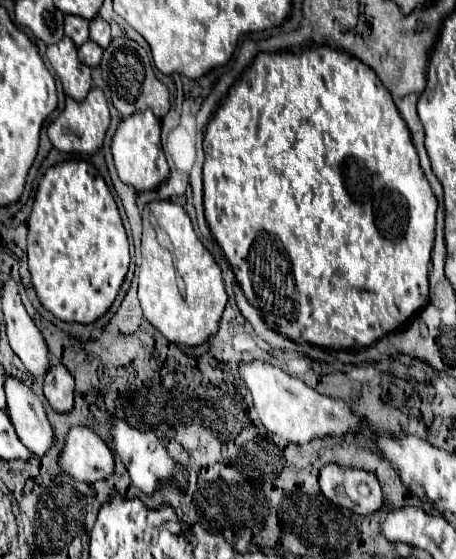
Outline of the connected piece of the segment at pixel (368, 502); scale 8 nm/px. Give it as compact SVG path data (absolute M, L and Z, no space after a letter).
M328 464L320 472L322 494L358 516L370 516L384 508L384 496L374 474L358 468Z

